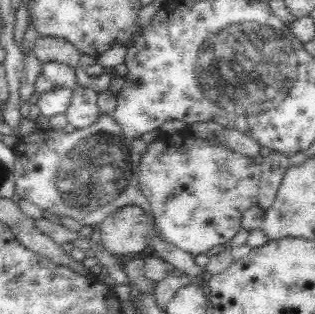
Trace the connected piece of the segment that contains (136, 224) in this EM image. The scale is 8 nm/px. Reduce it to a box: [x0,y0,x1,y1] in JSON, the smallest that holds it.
[101,206,150,258]

